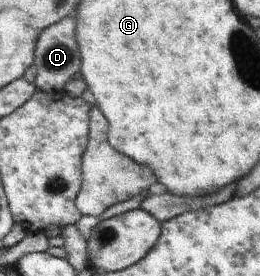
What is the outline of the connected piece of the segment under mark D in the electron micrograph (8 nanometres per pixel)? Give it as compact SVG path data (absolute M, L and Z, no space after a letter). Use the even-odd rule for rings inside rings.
M74 17L62 19L54 27L46 29L46 35L38 39L34 54L36 65L35 87L43 92L63 91L64 85L81 69L80 53L74 39Z

